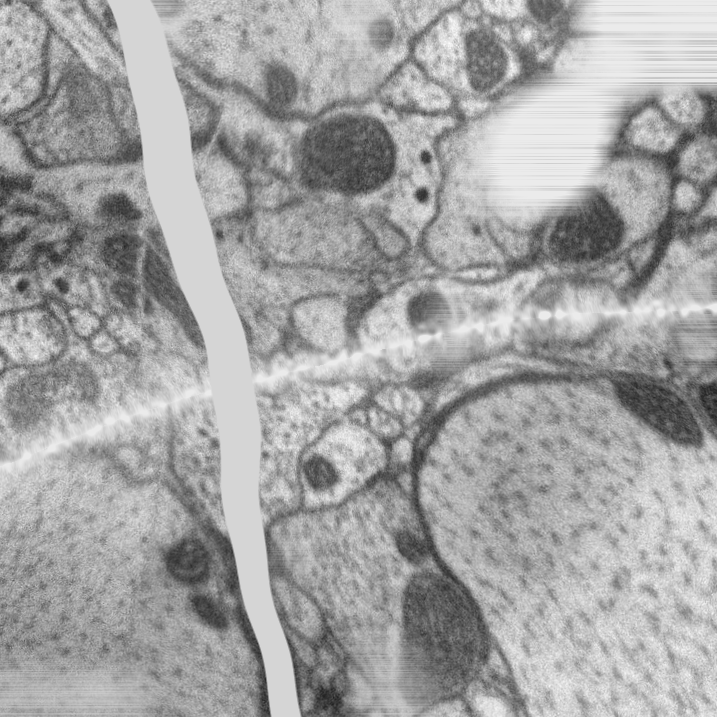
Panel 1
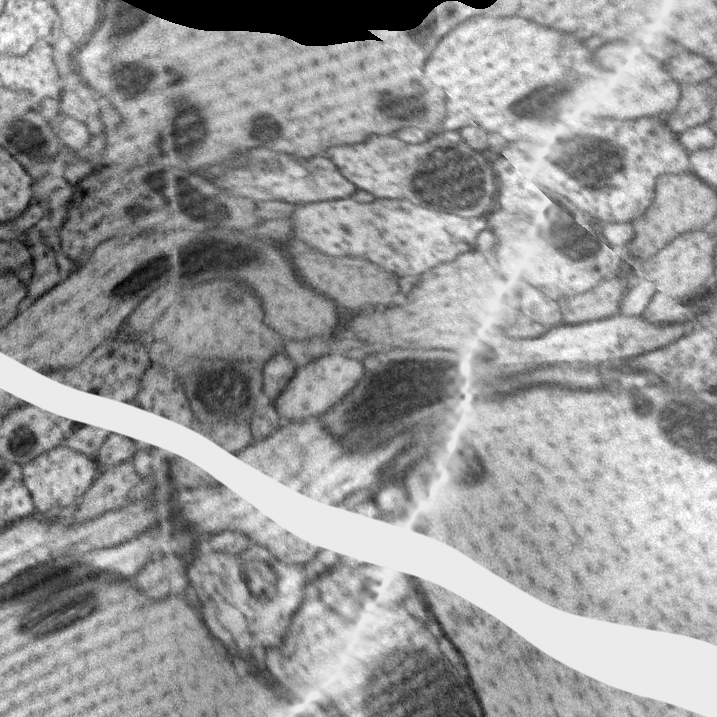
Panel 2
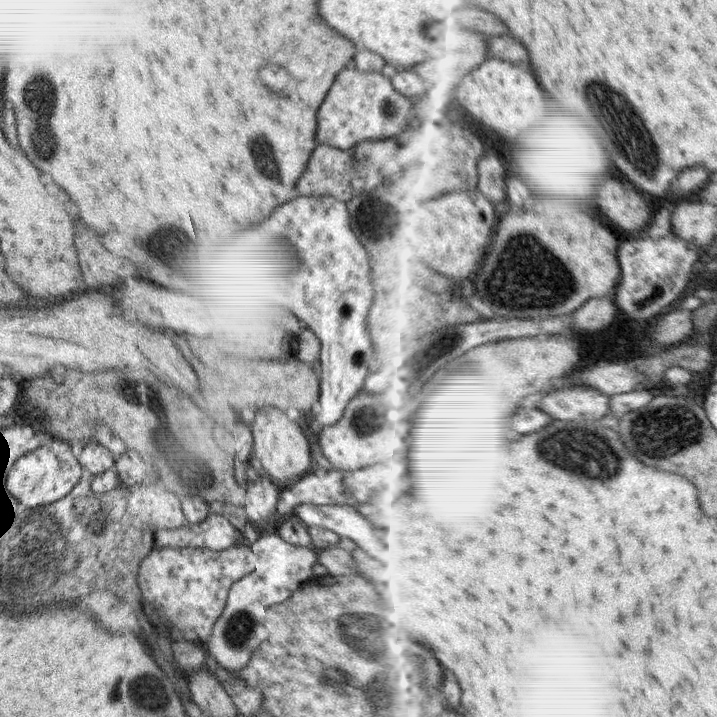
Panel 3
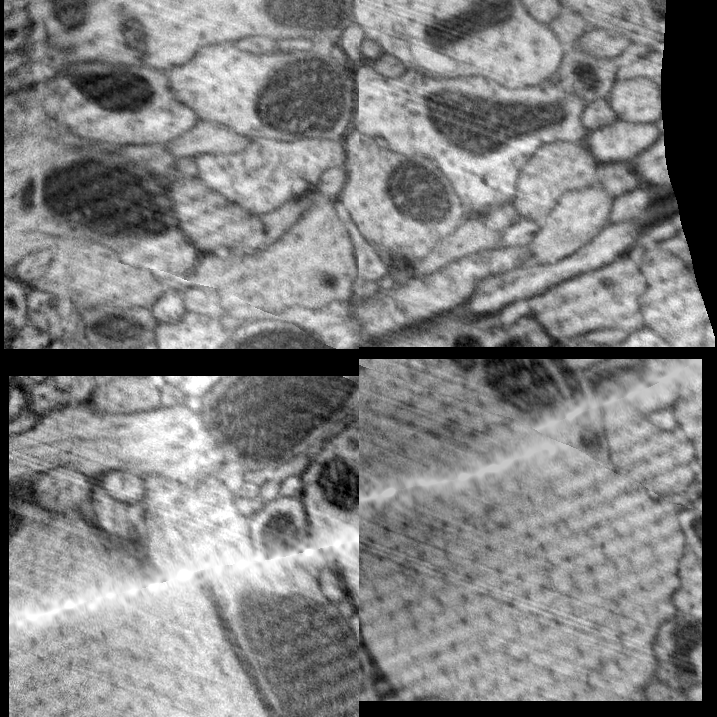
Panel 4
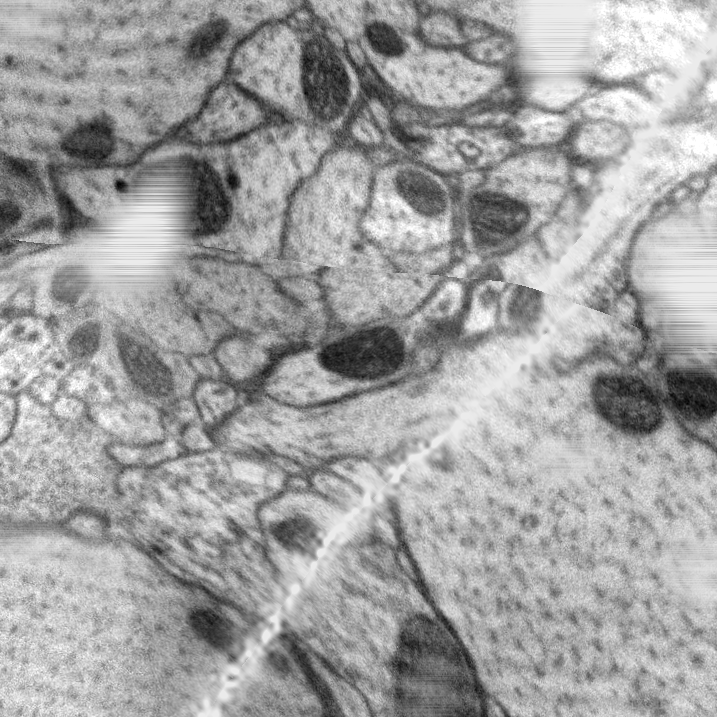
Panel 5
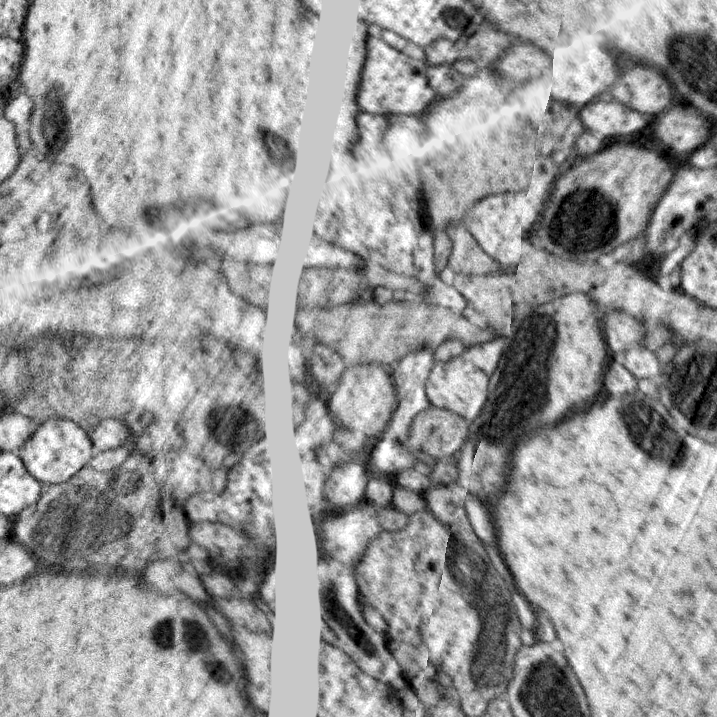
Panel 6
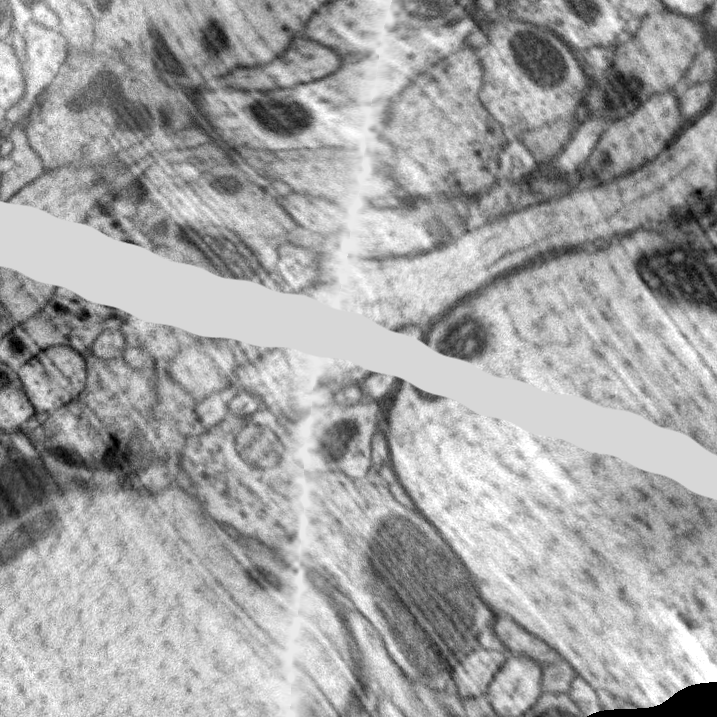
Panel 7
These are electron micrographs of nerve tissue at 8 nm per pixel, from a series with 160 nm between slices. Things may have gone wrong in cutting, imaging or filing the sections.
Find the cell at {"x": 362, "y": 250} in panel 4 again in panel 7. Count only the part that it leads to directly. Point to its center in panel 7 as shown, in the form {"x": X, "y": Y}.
{"x": 518, "y": 162}

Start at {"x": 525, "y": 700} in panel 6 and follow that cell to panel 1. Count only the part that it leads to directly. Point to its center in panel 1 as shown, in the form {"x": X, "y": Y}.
{"x": 498, "y": 716}

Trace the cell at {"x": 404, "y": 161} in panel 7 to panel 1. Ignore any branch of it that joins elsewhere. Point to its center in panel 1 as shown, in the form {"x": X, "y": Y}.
{"x": 459, "y": 237}

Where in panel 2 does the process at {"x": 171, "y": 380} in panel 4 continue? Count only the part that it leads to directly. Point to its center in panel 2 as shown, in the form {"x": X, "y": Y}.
{"x": 322, "y": 385}

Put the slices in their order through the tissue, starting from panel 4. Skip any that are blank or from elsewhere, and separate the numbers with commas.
4, 2, 7, 5, 1, 3, 6

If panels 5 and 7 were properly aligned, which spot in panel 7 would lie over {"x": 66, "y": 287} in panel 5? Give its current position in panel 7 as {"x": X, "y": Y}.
{"x": 129, "y": 194}

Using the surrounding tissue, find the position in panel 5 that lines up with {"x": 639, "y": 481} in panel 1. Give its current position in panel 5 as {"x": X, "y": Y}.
{"x": 589, "y": 495}

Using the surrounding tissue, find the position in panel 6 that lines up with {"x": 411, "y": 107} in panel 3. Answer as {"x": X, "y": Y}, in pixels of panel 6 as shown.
{"x": 445, "y": 97}

